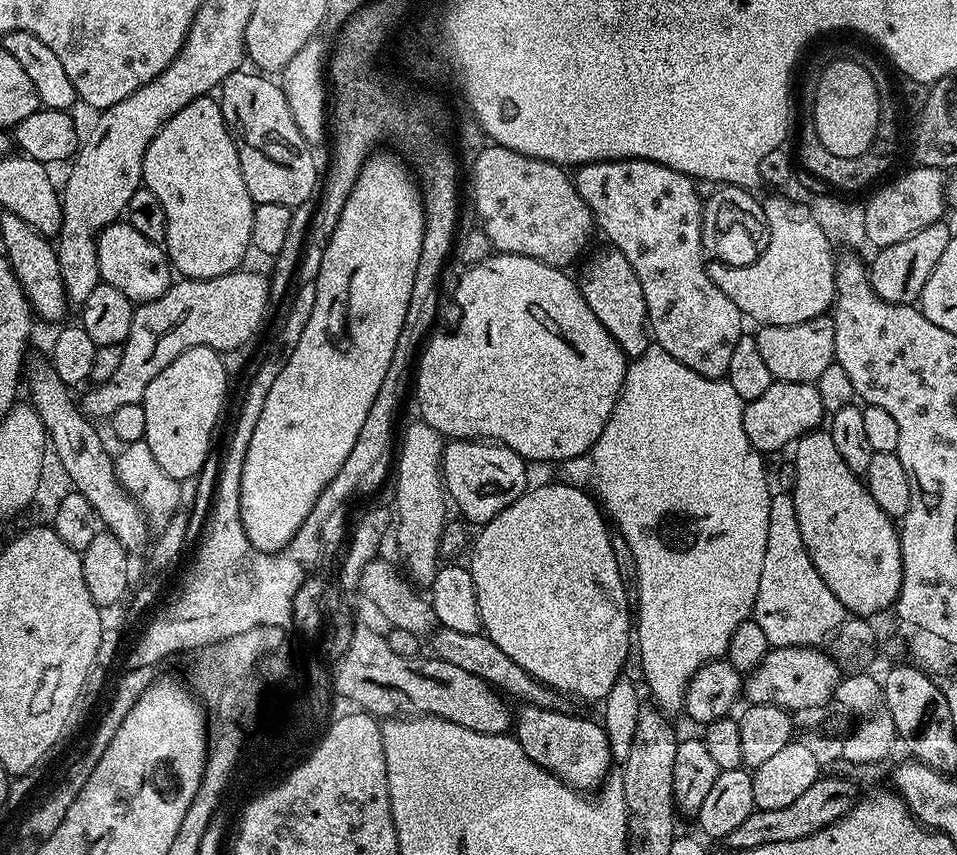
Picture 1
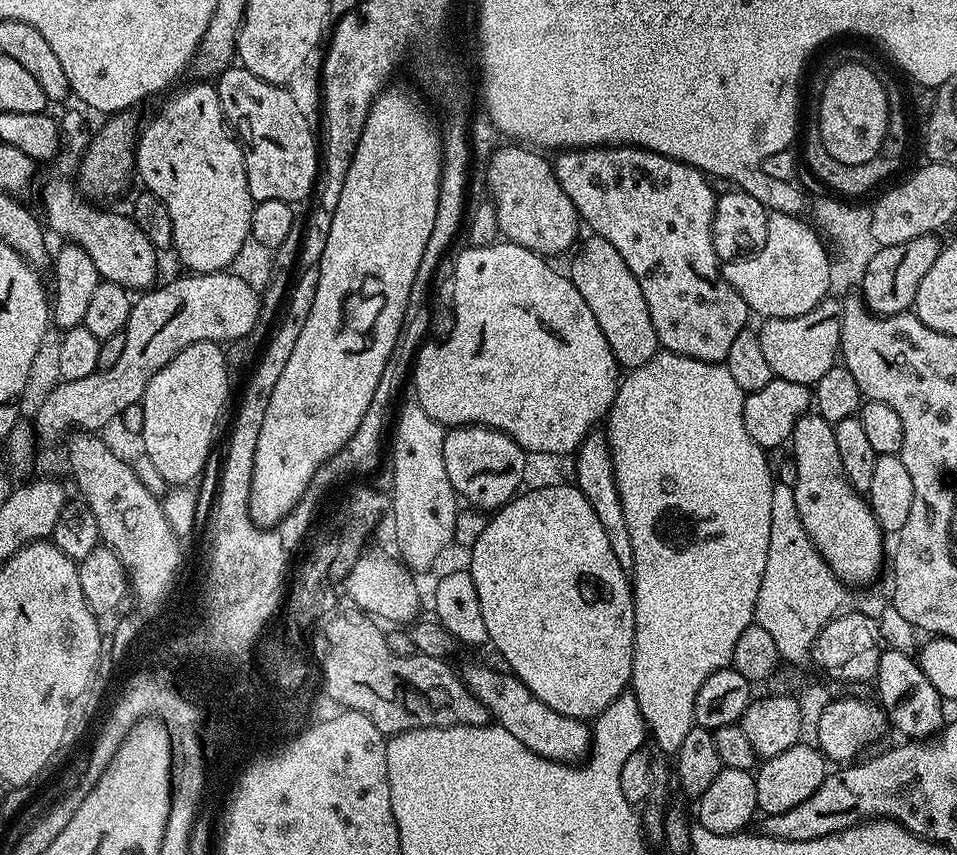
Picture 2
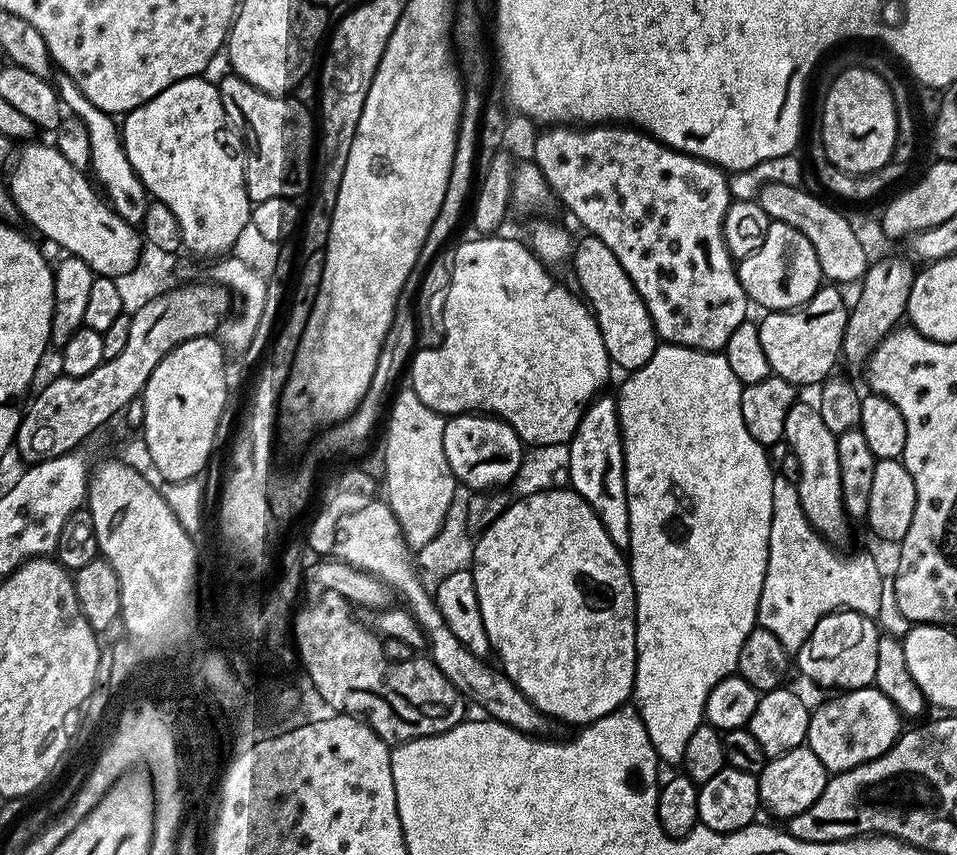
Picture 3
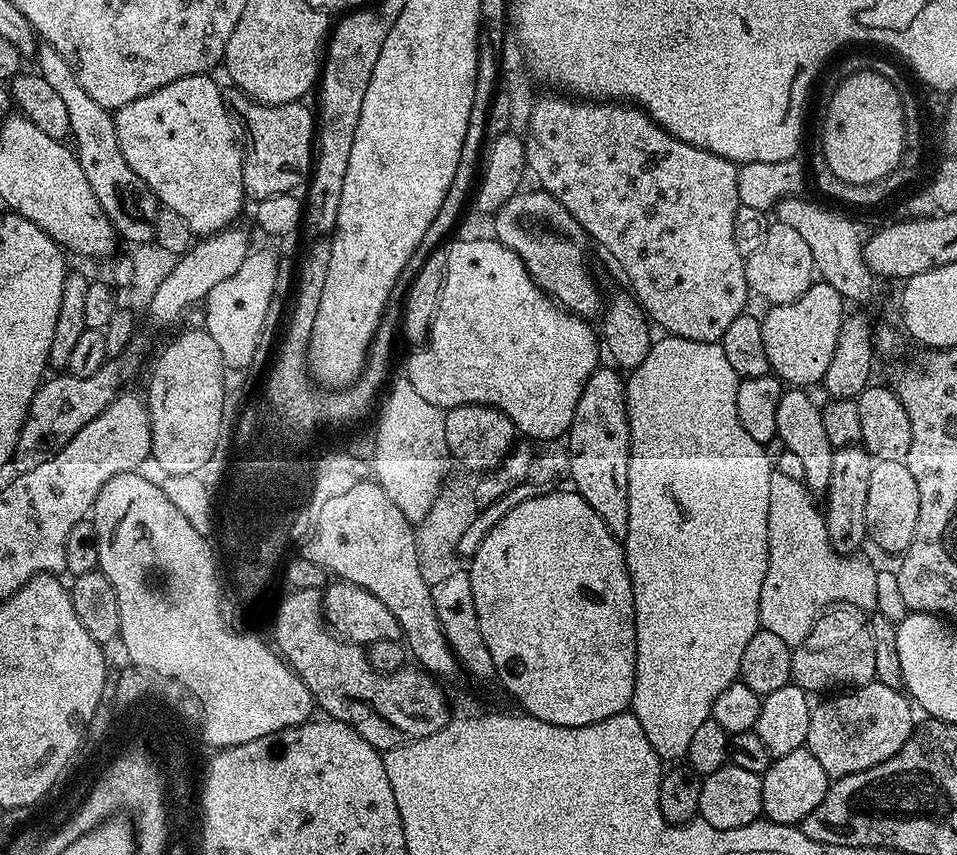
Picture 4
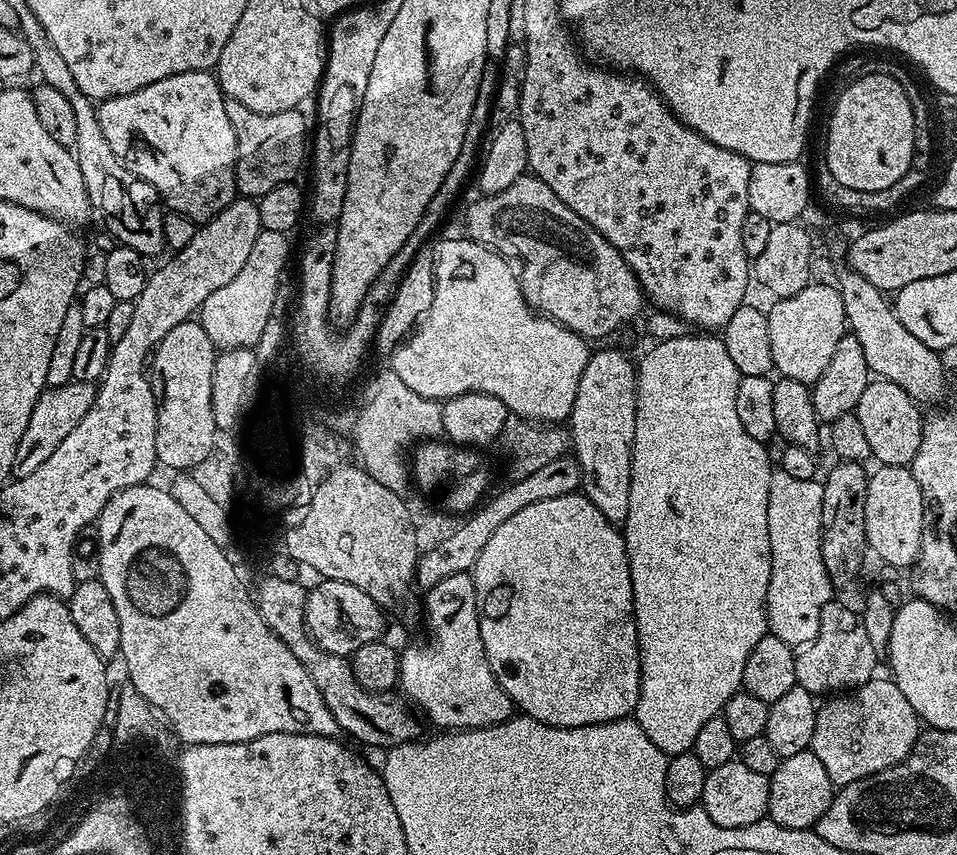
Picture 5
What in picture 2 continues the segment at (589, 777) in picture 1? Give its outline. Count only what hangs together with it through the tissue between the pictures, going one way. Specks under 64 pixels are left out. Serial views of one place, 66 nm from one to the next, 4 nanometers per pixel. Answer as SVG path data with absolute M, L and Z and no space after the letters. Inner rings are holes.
M468 664L465 668L461 667L459 673L476 700L486 706L489 717L499 727L510 730L510 734L514 734L514 738L518 738L518 742L525 744L534 754L544 760L558 760L561 764L583 761L592 747L592 728L578 718L550 710L550 706L539 700L511 671L500 668L491 668L488 664Z

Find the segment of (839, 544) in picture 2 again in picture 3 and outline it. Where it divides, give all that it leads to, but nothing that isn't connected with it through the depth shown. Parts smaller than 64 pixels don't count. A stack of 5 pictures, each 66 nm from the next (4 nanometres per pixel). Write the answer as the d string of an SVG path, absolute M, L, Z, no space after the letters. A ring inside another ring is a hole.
M797 402L790 406L790 414L786 414L783 443L787 451L792 452L794 458L798 458L800 478L795 481L795 485L802 498L802 510L806 510L810 526L814 526L814 530L829 542L846 539L850 523L848 512L842 502L842 480L838 470L836 438L837 433L831 432L826 427L826 422L822 422L822 414L815 403Z

